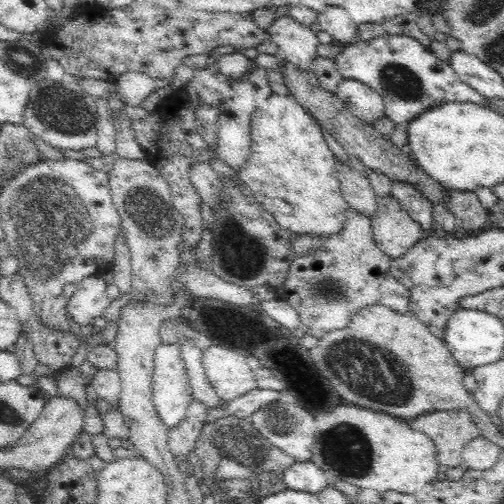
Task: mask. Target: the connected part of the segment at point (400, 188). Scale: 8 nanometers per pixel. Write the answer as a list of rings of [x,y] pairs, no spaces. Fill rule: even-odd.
[[[394,181],[391,196],[398,201],[410,219],[416,221],[422,230],[430,230],[434,224],[433,206],[418,189],[410,184]]]

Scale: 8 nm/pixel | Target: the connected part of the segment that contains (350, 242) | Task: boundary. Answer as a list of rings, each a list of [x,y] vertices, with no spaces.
[[[350,208],[346,217],[342,230],[326,237],[316,252],[292,261],[278,290],[278,296],[298,313],[300,330],[317,339],[346,328],[361,308],[378,303],[380,283],[390,275],[391,258],[375,244],[371,220]]]

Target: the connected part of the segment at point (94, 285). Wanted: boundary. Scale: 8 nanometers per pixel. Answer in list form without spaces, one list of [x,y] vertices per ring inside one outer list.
[[[92,274],[80,280],[75,285],[75,292],[66,306],[67,313],[80,324],[86,326],[93,322],[94,318],[102,316],[102,312],[110,306],[112,299],[106,292],[107,282],[102,274]]]

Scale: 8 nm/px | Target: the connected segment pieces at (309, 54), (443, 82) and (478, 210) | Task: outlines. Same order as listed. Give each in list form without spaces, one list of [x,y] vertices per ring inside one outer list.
[[[288,15],[276,18],[264,32],[270,35],[271,42],[277,46],[278,59],[286,59],[300,70],[311,70],[320,42],[310,28],[296,23]]]
[[[387,35],[346,45],[336,56],[335,67],[344,79],[358,80],[380,94],[385,116],[394,125],[406,126],[423,112],[452,102],[471,103],[490,109],[491,100],[461,81],[448,63],[410,36]]]
[[[450,190],[450,204],[446,204],[455,215],[457,228],[483,231],[490,227],[489,211],[486,211],[474,192]]]

